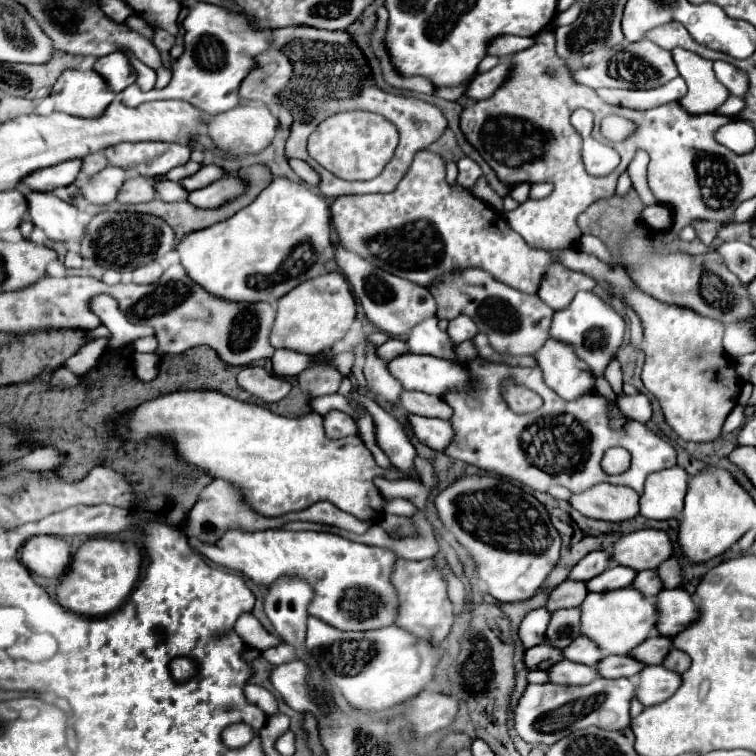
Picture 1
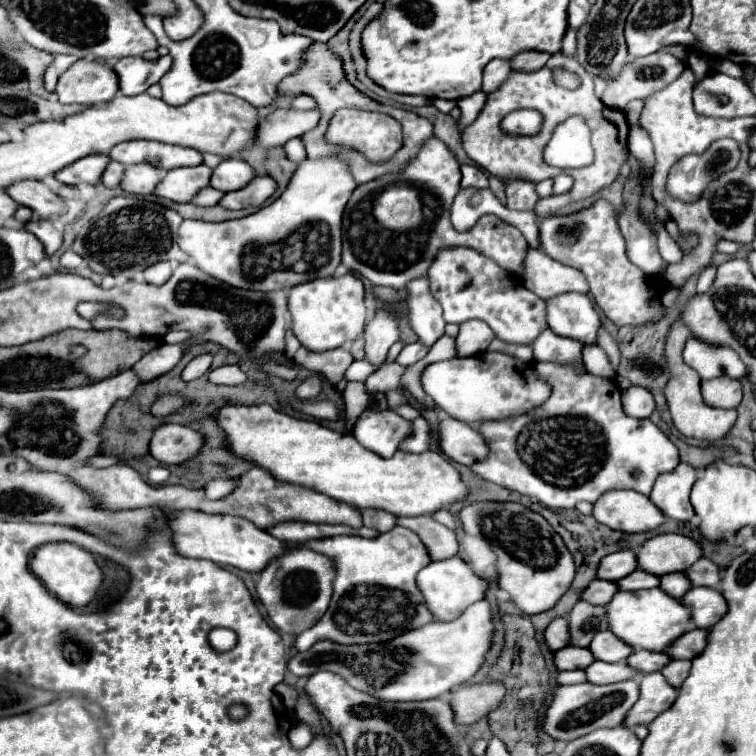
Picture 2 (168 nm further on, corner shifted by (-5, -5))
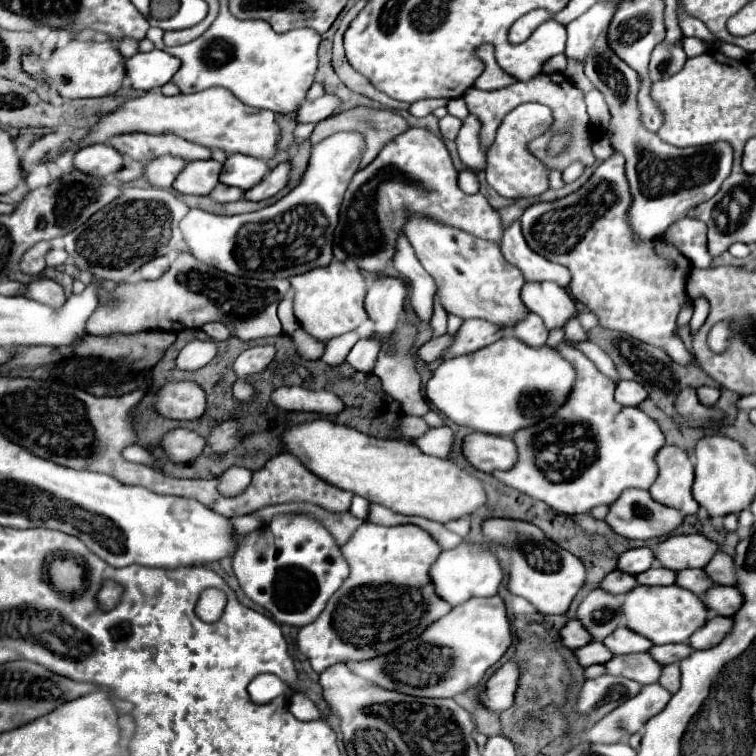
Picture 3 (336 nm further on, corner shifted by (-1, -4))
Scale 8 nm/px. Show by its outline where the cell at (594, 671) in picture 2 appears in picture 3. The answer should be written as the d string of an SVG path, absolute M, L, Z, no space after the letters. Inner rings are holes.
M631 653L627 657L613 657L611 661L605 663L607 675L613 677L627 677L633 679L641 685L655 683L661 675L661 665L651 659L647 653Z

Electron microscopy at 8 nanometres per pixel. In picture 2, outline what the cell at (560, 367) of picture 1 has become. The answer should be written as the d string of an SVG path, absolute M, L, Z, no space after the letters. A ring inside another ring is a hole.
M549 328L543 330L533 342L533 358L535 360L553 360L553 362L579 362L581 364L581 342L573 338L561 338L553 334Z

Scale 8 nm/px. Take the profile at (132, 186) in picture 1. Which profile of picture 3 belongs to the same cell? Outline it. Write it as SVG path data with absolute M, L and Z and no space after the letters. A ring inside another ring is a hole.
M207 159L207 161L193 161L187 163L187 169L179 173L173 183L173 189L185 195L209 195L211 189L219 183L221 163Z

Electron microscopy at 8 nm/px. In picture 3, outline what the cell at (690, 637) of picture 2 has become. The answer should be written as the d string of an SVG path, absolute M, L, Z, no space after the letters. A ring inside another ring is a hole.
M713 615L707 619L707 625L703 625L703 629L699 629L699 633L691 635L691 649L709 649L715 647L731 629L733 621L731 617L721 617L721 615Z

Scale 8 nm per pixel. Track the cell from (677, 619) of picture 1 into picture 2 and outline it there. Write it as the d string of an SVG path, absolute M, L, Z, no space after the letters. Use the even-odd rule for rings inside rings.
M691 588L691 594L685 594L681 602L691 606L691 618L697 628L711 628L729 610L725 596L715 588Z

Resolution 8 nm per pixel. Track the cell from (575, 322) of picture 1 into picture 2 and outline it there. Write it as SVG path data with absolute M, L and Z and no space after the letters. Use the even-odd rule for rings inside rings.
M559 294L547 302L549 328L565 338L575 338L583 344L597 342L597 328L601 320L589 296L585 294Z

